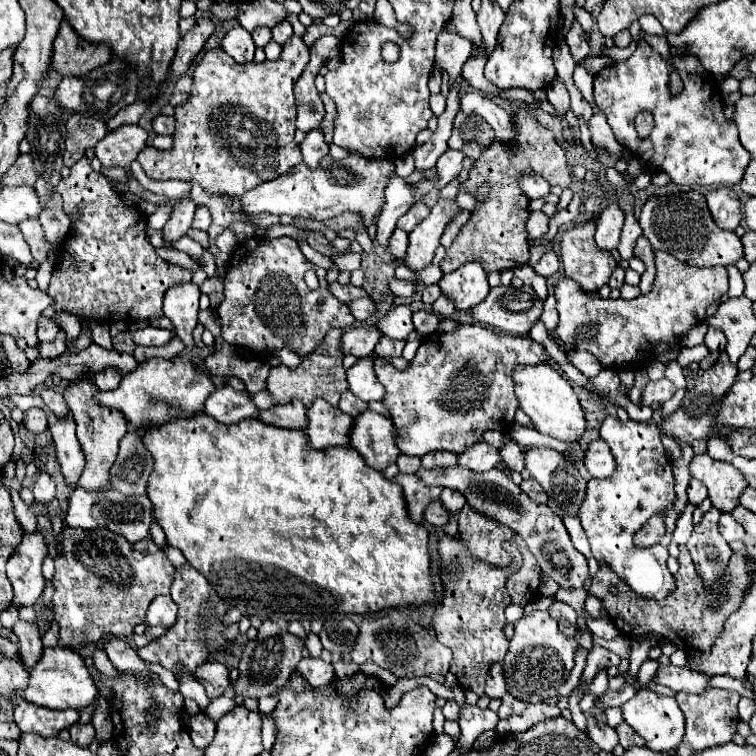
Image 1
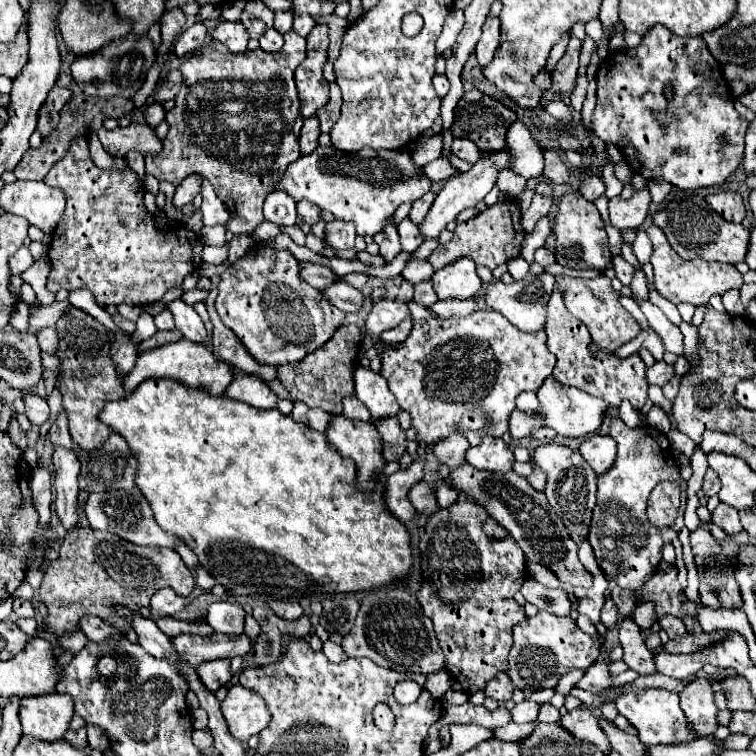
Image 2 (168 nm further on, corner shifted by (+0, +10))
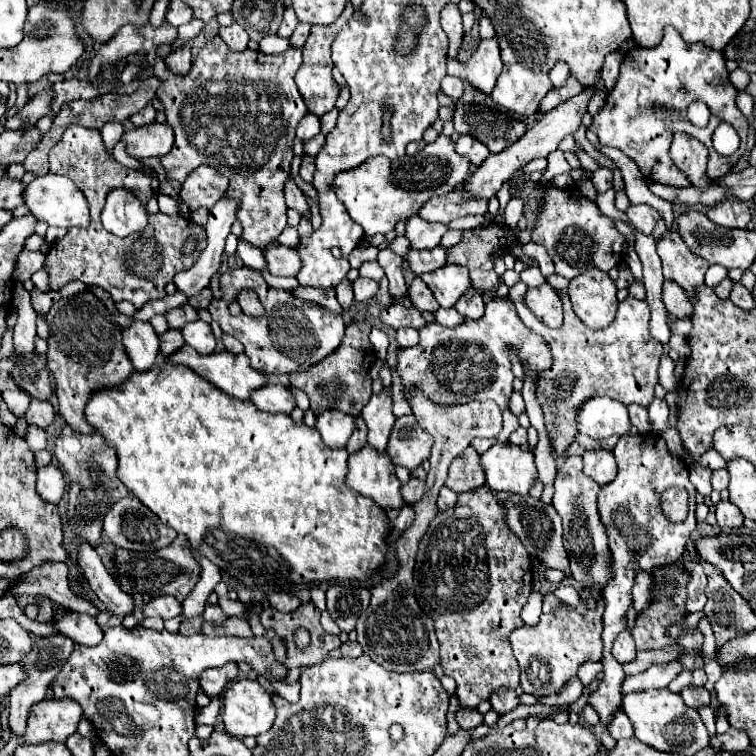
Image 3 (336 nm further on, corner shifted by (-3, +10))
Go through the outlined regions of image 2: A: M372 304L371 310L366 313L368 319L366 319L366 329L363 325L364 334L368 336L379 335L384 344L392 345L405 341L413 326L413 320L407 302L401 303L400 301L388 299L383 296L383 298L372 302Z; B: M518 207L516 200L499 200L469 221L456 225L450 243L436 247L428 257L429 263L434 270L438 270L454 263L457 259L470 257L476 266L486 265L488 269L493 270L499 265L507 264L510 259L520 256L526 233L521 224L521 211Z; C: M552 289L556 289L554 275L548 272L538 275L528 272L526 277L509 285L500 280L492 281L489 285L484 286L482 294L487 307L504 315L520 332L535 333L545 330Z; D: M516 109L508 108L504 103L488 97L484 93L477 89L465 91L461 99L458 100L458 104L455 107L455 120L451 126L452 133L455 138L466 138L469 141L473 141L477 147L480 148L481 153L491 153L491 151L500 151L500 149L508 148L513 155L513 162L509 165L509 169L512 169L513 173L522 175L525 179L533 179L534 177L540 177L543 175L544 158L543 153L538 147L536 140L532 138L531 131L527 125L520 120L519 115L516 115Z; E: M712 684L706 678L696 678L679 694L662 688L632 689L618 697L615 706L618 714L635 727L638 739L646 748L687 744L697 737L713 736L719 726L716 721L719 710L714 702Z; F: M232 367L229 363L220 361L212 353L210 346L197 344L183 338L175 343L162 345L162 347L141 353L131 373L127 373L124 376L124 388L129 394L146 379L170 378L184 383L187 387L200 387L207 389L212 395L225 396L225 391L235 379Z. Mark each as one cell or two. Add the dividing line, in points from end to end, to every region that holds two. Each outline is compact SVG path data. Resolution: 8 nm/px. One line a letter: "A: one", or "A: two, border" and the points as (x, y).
A: two, border (410, 318), (402, 319), (392, 328), (384, 330), (379, 336)
B: one
C: one
D: two, border (518, 117), (506, 131), (506, 147)
E: two, border (679, 694), (679, 706), (686, 717), (688, 725), (697, 736)
F: one

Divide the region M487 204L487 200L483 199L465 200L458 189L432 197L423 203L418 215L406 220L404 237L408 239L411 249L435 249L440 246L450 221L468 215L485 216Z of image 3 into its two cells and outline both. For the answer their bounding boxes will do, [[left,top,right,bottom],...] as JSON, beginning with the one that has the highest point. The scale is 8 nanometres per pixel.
[[418,189,487,224],[404,215,448,250]]

